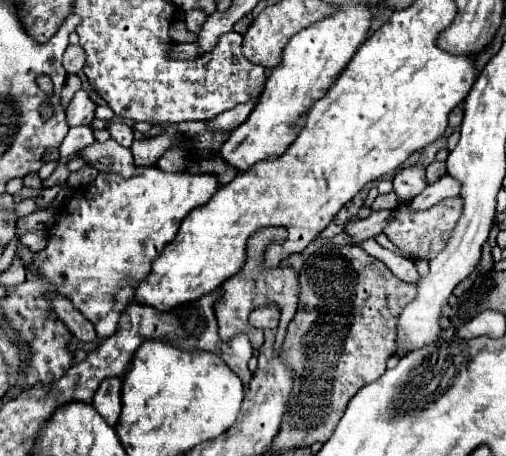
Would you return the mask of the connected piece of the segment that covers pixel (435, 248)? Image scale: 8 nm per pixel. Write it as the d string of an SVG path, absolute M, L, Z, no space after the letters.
M447 198L441 200L439 204L431 206L429 210L421 210L421 212L409 212L407 208L399 208L397 210L397 218L383 230L383 234L393 242L395 248L399 248L405 256L415 256L415 258L423 258L423 260L433 260L445 246L449 232L453 230L455 222L461 216L461 208L463 202L461 198Z

